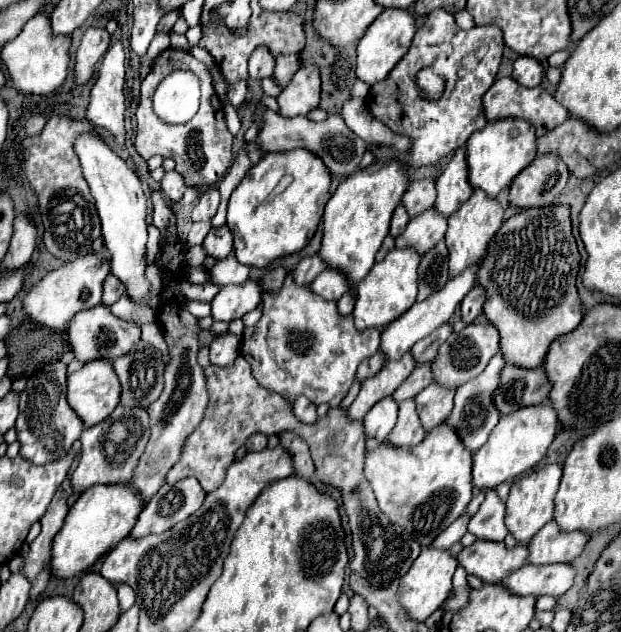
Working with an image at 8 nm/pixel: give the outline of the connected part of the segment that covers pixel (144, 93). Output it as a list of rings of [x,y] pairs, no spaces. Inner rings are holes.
[[[168,47],[156,61],[152,71],[148,73],[148,77],[142,81],[140,87],[140,103],[136,109],[136,123],[138,123],[138,131],[136,131],[136,151],[144,157],[150,159],[154,155],[162,155],[162,157],[170,157],[176,161],[176,173],[180,173],[184,177],[184,183],[188,187],[198,185],[198,187],[212,187],[216,185],[226,171],[232,165],[232,135],[226,129],[226,121],[224,121],[224,105],[218,99],[210,73],[206,69],[206,65],[202,65],[198,59],[190,57],[188,51],[180,51],[180,49],[172,49]],[[172,71],[192,71],[194,75],[198,75],[200,79],[200,87],[202,87],[202,97],[200,97],[200,109],[198,113],[188,121],[188,123],[180,123],[180,125],[170,125],[164,123],[152,109],[152,95],[158,87],[158,83],[170,75]]]

